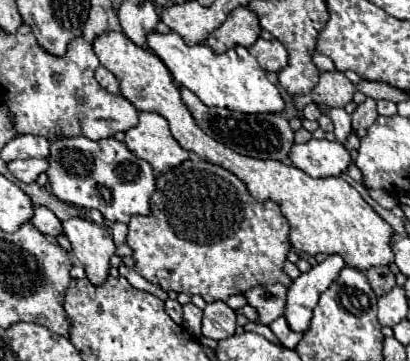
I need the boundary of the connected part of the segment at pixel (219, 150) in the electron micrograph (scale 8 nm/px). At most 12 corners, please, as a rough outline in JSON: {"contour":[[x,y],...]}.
{"contour":[[121,32],[93,50],[187,152],[279,204],[301,254],[391,264],[391,226],[341,176],[311,178],[207,136],[169,68]]}

